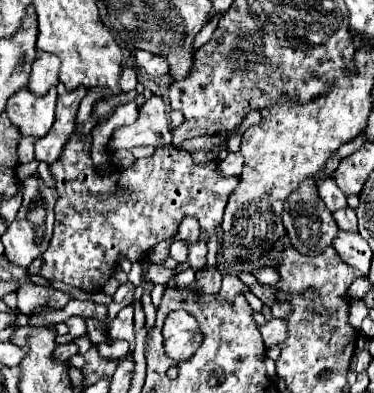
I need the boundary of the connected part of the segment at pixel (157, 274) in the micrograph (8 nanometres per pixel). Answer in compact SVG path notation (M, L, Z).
M149 264L145 276L143 276L143 288L151 288L151 286L157 286L157 284L167 284L169 282L169 276L173 276L171 270L165 270L163 266L159 264Z

